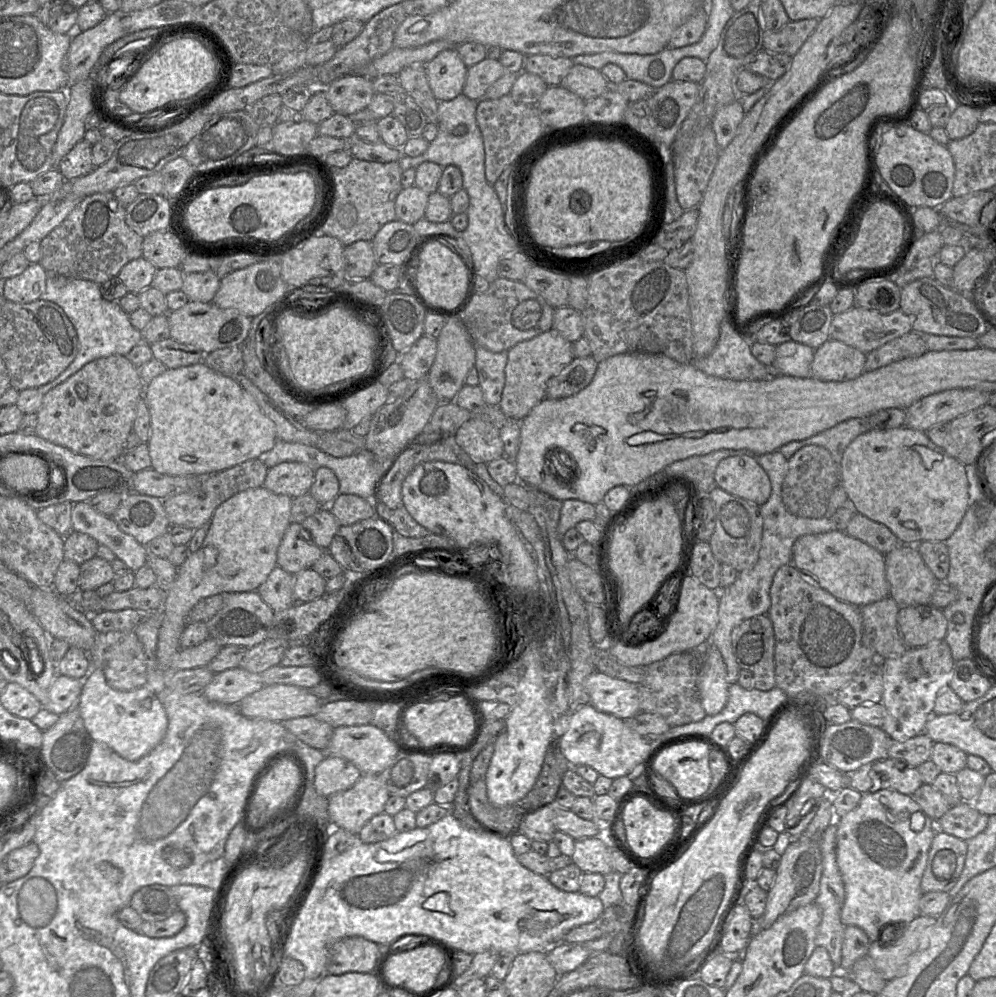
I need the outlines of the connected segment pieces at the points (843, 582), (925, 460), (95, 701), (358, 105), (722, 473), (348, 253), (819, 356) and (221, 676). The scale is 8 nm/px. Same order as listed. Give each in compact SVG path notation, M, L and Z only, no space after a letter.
M833 529L799 537L792 547L792 564L834 597L856 607L889 596L884 555L863 541L849 536L845 531Z
M905 426L887 430L870 429L857 436L845 449L839 465L839 483L843 486L848 497L848 503L855 513L860 513L870 520L888 527L899 539L901 544L917 545L923 541L945 542L958 527L970 507L969 484L967 479L967 471L970 469L970 466L963 465L948 455L943 448L936 446L927 437L925 431L914 430Z
M91 668L83 680L76 707L92 739L105 743L129 761L139 760L150 753L166 734L168 718L158 696L147 686L133 691L115 690L107 684L100 668Z
M346 75L337 78L326 87L319 87L324 89L325 96L329 104L331 105L334 113L349 116L366 108L372 97L375 95L375 91L372 84L372 79L362 75Z
M729 456L722 459L714 474L715 485L722 490L757 505L763 505L771 495L771 483L765 470L753 456Z
M356 241L345 246L346 277L369 279L378 265L371 241Z
M828 339L814 350L812 377L822 381L847 381L864 372L866 354L835 339Z
M237 667L215 673L202 694L211 702L238 705L246 696L264 686L259 674Z

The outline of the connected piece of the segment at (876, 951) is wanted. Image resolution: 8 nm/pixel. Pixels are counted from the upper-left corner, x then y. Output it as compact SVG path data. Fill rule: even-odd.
M920 915L908 924L884 926L877 942L870 942L867 957L885 981L907 973L911 956L919 949L924 931L937 917Z

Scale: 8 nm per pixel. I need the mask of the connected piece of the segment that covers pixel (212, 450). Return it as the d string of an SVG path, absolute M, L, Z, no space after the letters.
M203 361L195 364L168 368L157 375L145 386L145 401L147 403L151 417L151 434L147 442L151 467L160 473L168 475L187 475L187 474L211 474L223 469L228 469L239 463L252 458L258 458L264 452L270 450L277 441L276 428L274 422L261 410L255 399L231 376L219 373Z

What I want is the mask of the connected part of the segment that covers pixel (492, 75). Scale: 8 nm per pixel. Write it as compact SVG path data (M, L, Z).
M485 58L468 67L462 94L471 100L479 101L484 98L488 88L505 73L499 60Z

